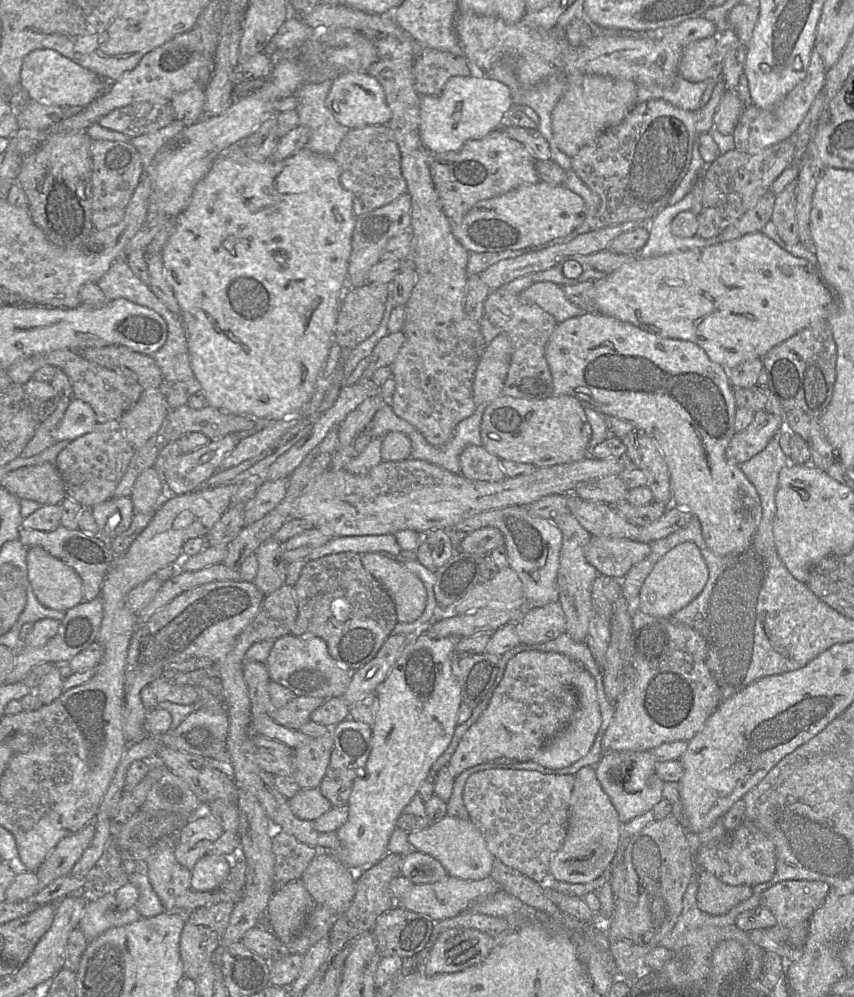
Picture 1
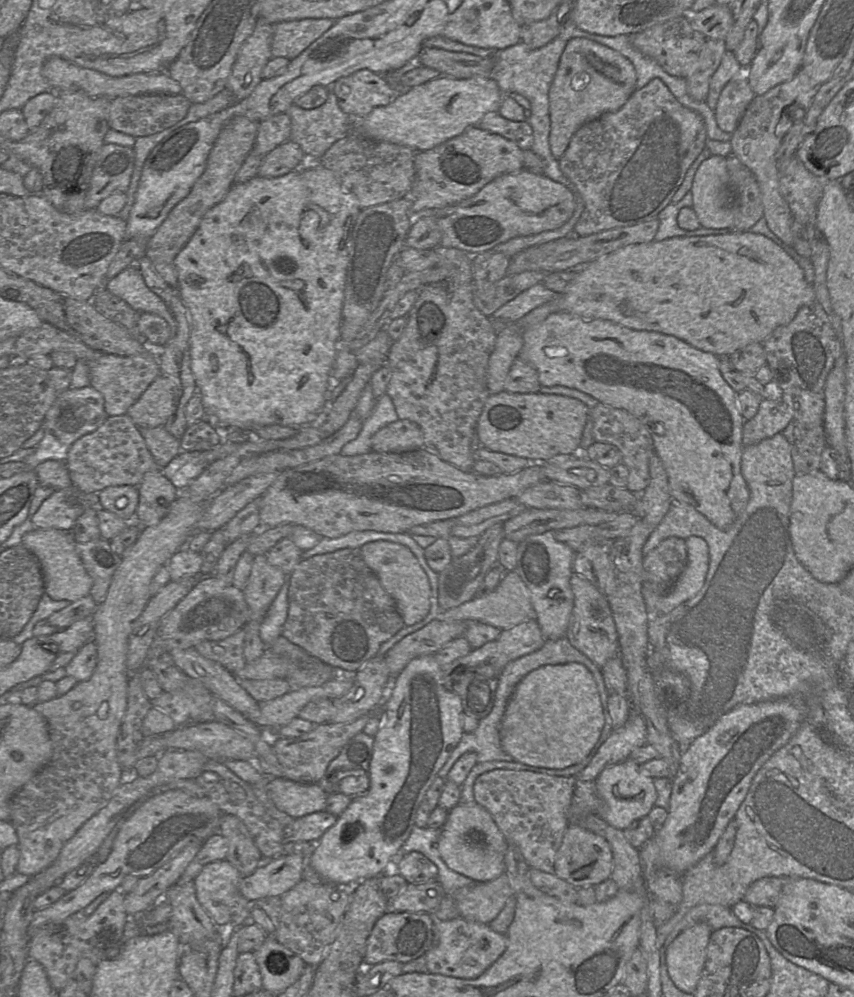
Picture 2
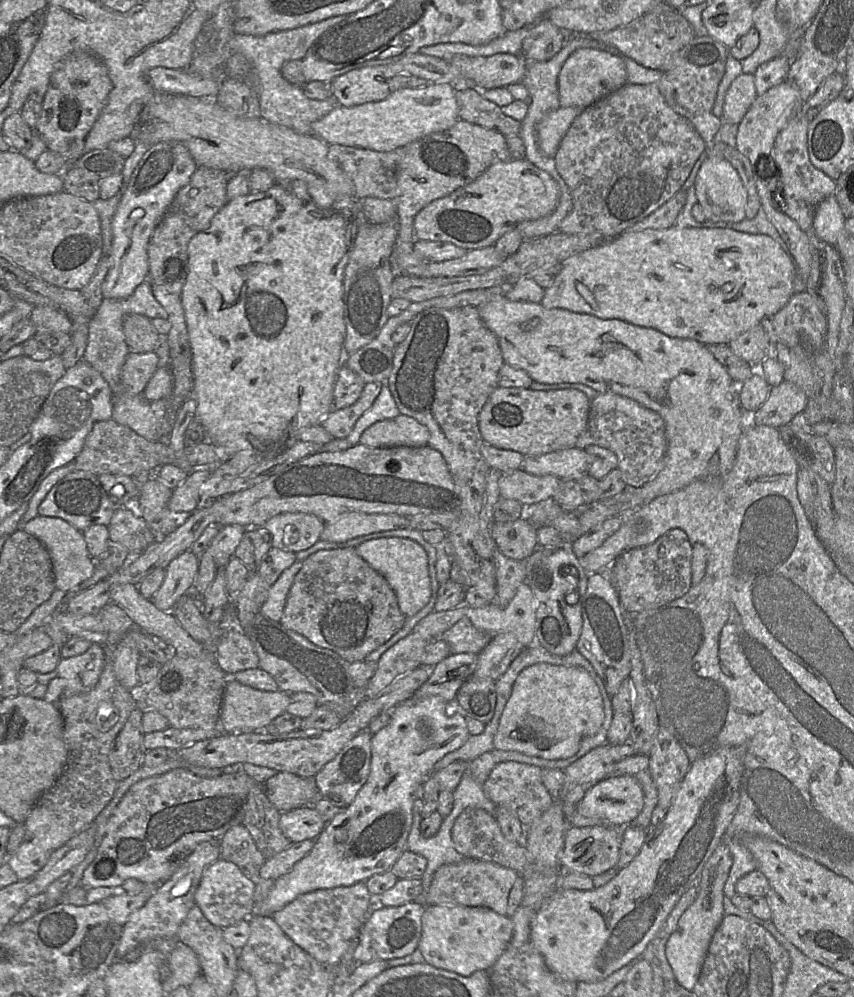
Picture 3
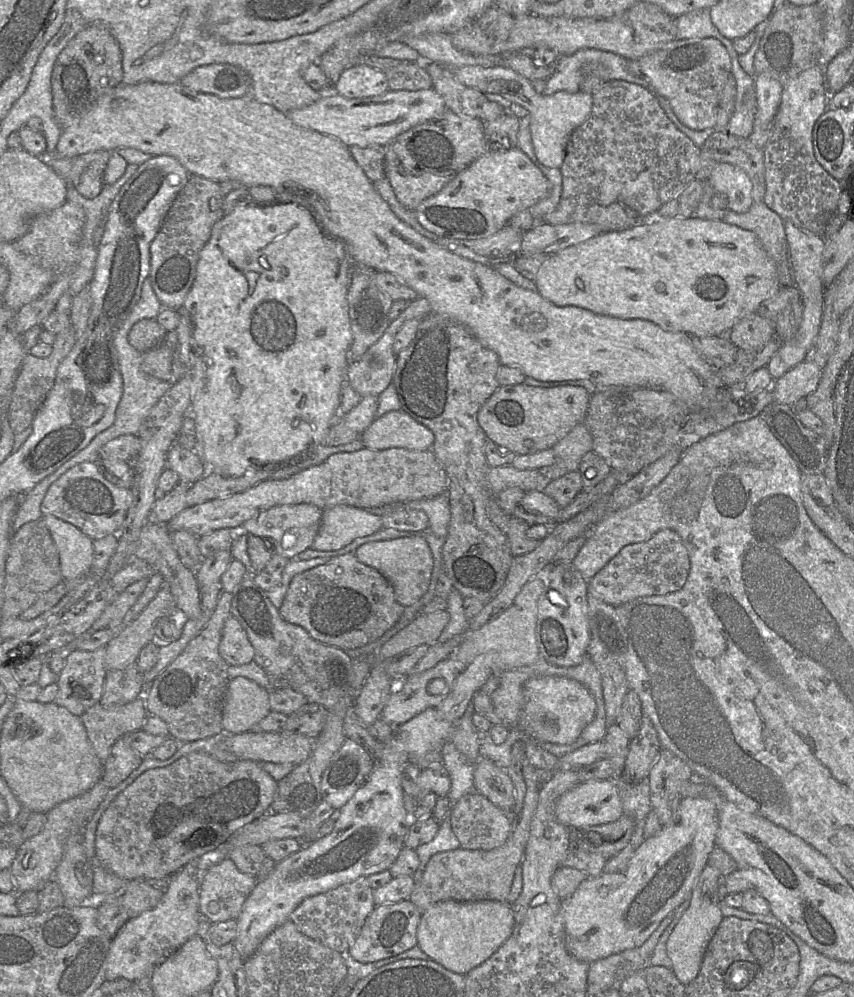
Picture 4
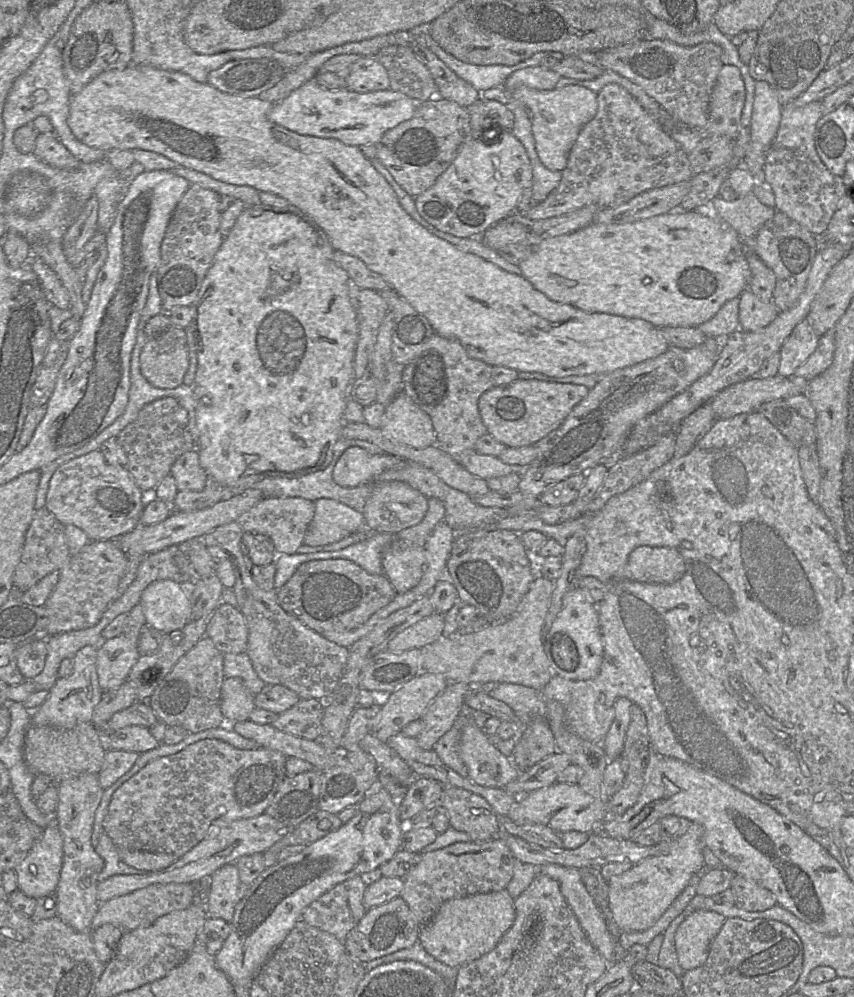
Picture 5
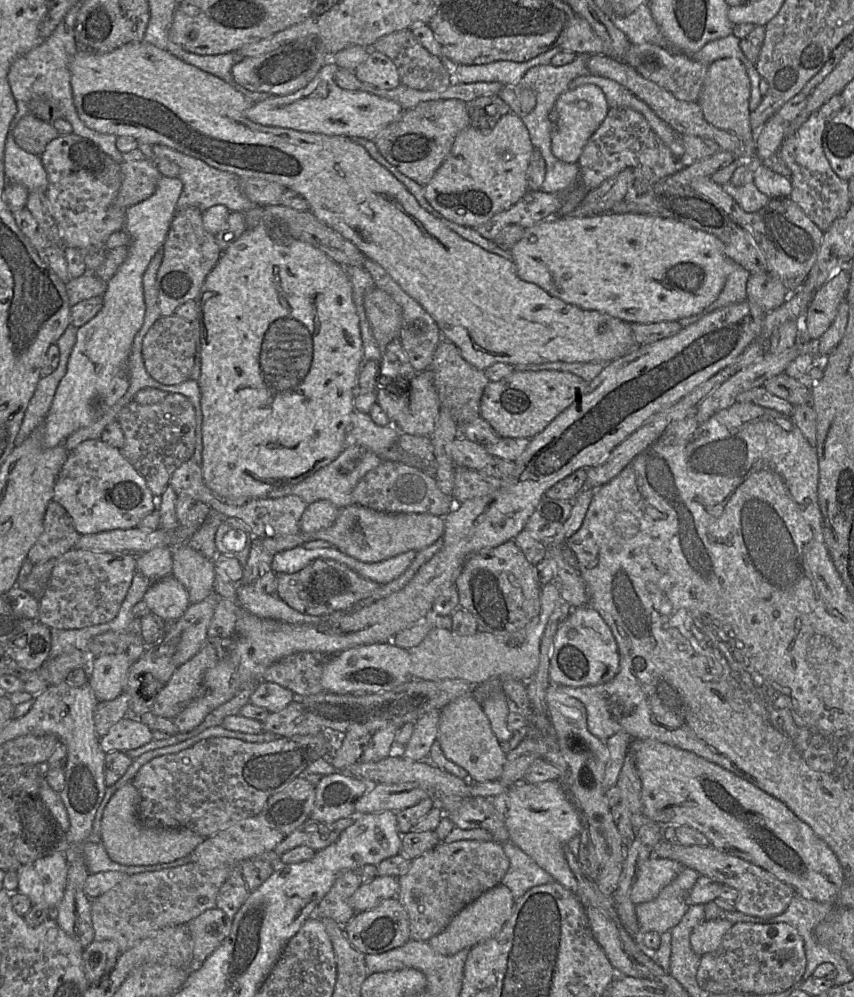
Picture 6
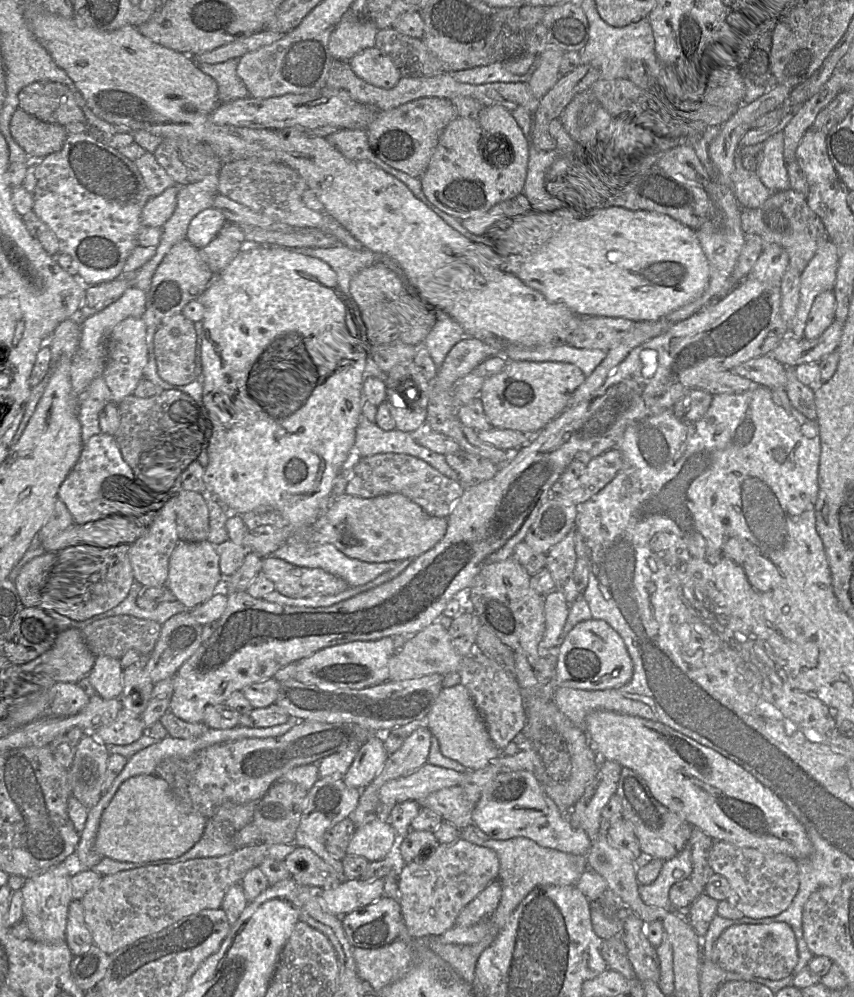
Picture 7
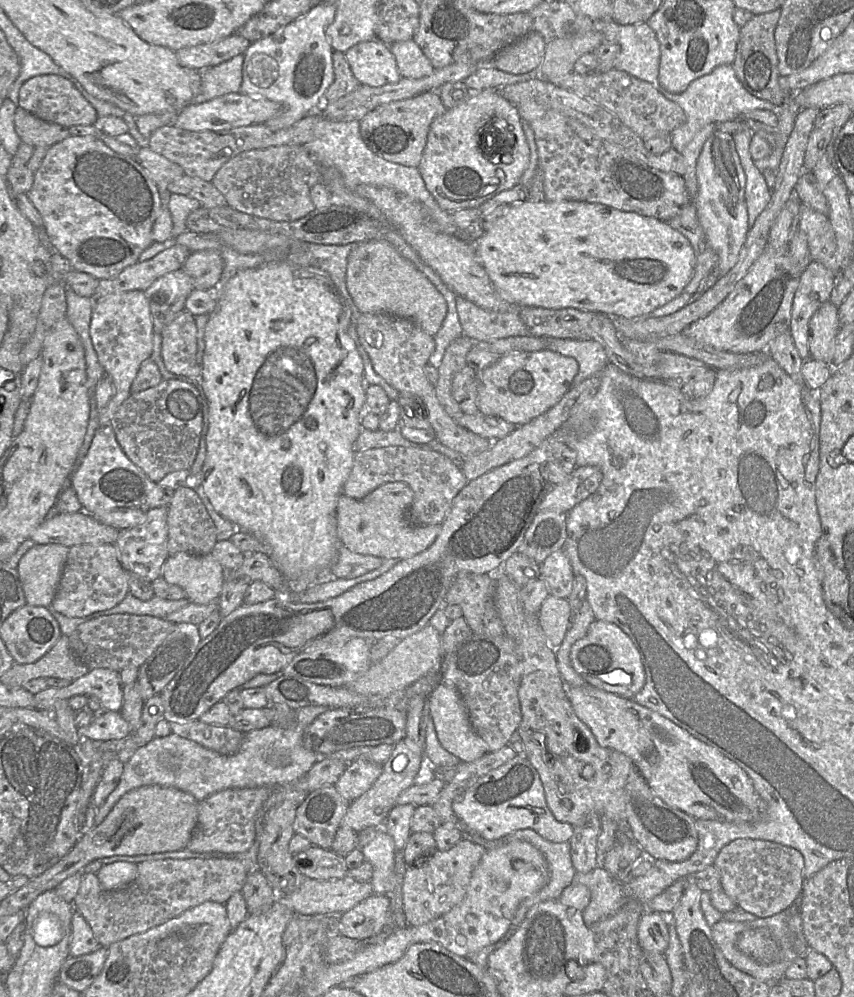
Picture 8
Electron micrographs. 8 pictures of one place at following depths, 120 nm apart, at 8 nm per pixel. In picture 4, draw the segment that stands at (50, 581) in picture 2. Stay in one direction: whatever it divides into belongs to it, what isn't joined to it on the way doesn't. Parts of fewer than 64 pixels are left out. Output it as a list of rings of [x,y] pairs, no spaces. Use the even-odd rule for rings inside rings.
[[[43,515],[41,519],[57,546],[62,581],[83,579],[92,567],[93,540],[74,525],[53,515]]]

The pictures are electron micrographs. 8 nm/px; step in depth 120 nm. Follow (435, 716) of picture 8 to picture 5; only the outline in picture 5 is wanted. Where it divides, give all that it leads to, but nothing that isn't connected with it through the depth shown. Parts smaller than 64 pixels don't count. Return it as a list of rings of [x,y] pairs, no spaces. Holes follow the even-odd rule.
[[[472,721],[463,728],[460,755],[468,768],[469,779],[482,786],[504,788],[519,774],[511,758],[502,754],[483,727]]]

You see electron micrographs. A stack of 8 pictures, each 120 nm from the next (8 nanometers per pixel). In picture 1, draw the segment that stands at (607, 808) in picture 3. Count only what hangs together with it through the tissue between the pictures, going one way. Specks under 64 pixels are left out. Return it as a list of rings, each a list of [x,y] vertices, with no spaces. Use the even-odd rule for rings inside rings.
[[[613,751],[603,754],[596,774],[605,793],[618,813],[622,825],[651,811],[663,799],[664,782],[656,773],[654,757],[650,751]]]

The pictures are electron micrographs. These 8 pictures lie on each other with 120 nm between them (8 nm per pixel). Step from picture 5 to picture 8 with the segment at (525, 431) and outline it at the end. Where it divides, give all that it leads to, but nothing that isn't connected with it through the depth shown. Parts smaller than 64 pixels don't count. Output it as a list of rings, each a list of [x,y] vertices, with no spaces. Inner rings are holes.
[[[551,350],[505,354],[479,374],[477,406],[486,416],[500,417],[516,427],[525,425],[561,400],[578,371],[576,359]]]

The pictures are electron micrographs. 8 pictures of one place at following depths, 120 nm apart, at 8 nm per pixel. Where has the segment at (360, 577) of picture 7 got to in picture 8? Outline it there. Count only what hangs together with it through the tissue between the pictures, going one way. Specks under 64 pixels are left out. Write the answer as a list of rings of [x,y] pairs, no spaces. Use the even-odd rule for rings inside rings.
[[[339,541],[338,558],[330,573],[333,578],[352,579],[378,568],[383,560],[376,556],[354,553]]]

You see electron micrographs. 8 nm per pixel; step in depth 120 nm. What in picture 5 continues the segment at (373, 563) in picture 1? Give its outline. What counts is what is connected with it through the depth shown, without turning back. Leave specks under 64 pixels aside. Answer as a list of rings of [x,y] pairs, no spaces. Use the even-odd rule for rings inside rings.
[[[429,498],[428,510],[422,521],[393,535],[391,545],[382,557],[382,566],[397,594],[409,591],[420,582],[426,570],[425,544],[436,525],[444,521],[444,516],[443,503],[437,498]]]

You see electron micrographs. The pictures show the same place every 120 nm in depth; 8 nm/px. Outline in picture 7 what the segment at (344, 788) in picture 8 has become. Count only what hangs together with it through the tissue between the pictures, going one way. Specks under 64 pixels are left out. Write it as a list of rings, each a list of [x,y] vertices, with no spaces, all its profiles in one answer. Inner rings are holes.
[[[376,734],[360,746],[350,768],[343,776],[351,787],[363,789],[375,778],[389,754],[383,743],[385,734]]]

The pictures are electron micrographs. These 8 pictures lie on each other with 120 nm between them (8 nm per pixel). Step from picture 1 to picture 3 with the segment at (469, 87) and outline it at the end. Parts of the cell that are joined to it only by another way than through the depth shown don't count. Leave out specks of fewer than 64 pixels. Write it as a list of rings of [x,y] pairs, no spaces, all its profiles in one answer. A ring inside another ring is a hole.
[[[430,82],[419,88],[391,92],[384,100],[345,107],[337,105],[312,124],[313,134],[328,144],[392,151],[431,133],[444,131],[459,119],[455,85]]]

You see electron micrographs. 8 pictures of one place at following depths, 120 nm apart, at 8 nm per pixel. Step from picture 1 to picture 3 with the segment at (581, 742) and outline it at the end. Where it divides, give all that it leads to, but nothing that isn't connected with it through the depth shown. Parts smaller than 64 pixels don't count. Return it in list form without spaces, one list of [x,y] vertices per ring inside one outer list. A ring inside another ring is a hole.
[[[540,663],[521,671],[501,715],[494,748],[518,751],[548,760],[576,754],[585,737],[598,732],[604,721],[603,700],[586,670],[576,666]]]

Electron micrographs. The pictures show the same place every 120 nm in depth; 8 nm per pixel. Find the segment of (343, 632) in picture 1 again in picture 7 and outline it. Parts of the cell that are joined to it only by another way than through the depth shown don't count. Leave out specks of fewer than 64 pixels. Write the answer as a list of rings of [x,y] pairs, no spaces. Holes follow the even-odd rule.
[[[263,557],[263,573],[274,584],[275,591],[290,598],[336,595],[349,588],[348,583],[321,568],[292,565],[274,557]]]

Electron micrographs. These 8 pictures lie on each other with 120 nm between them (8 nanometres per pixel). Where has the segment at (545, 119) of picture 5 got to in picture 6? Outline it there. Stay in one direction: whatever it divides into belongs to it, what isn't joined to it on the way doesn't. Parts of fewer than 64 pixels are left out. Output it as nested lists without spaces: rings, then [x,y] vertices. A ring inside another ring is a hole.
[[[586,84],[563,92],[550,111],[551,151],[562,162],[577,162],[590,136],[605,119],[609,106],[600,88]]]

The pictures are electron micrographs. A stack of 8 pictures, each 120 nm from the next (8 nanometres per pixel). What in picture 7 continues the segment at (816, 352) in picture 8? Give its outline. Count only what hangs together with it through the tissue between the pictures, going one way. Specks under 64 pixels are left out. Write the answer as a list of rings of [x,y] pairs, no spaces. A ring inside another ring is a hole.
[[[826,290],[820,293],[810,308],[804,328],[804,337],[813,339],[821,335],[835,320],[835,310],[834,291]]]

